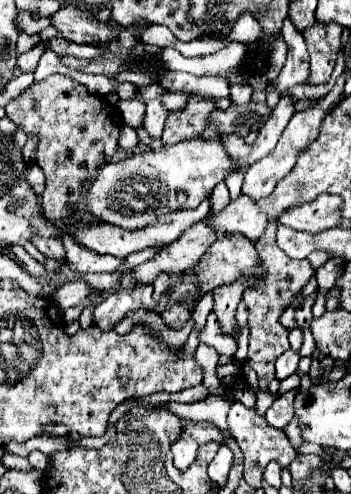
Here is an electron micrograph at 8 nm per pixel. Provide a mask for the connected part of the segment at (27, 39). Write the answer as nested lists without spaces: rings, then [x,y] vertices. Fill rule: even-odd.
[[[21,33],[21,35],[19,35],[19,41],[17,41],[17,55],[21,55],[21,53],[25,53],[25,51],[33,49],[33,47],[35,47],[35,43],[39,43],[39,41],[37,41],[37,35]]]

